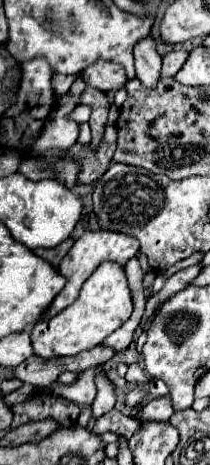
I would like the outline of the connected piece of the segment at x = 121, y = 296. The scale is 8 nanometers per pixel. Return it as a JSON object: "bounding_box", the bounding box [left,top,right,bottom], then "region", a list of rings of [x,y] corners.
{"bounding_box":[31,262,133,358],"region":[[[103,262],[83,284],[79,298],[61,310],[57,316],[31,326],[33,350],[41,358],[77,356],[85,350],[99,346],[111,332],[129,320],[133,312],[133,296],[127,282],[125,268],[117,262]]]}

